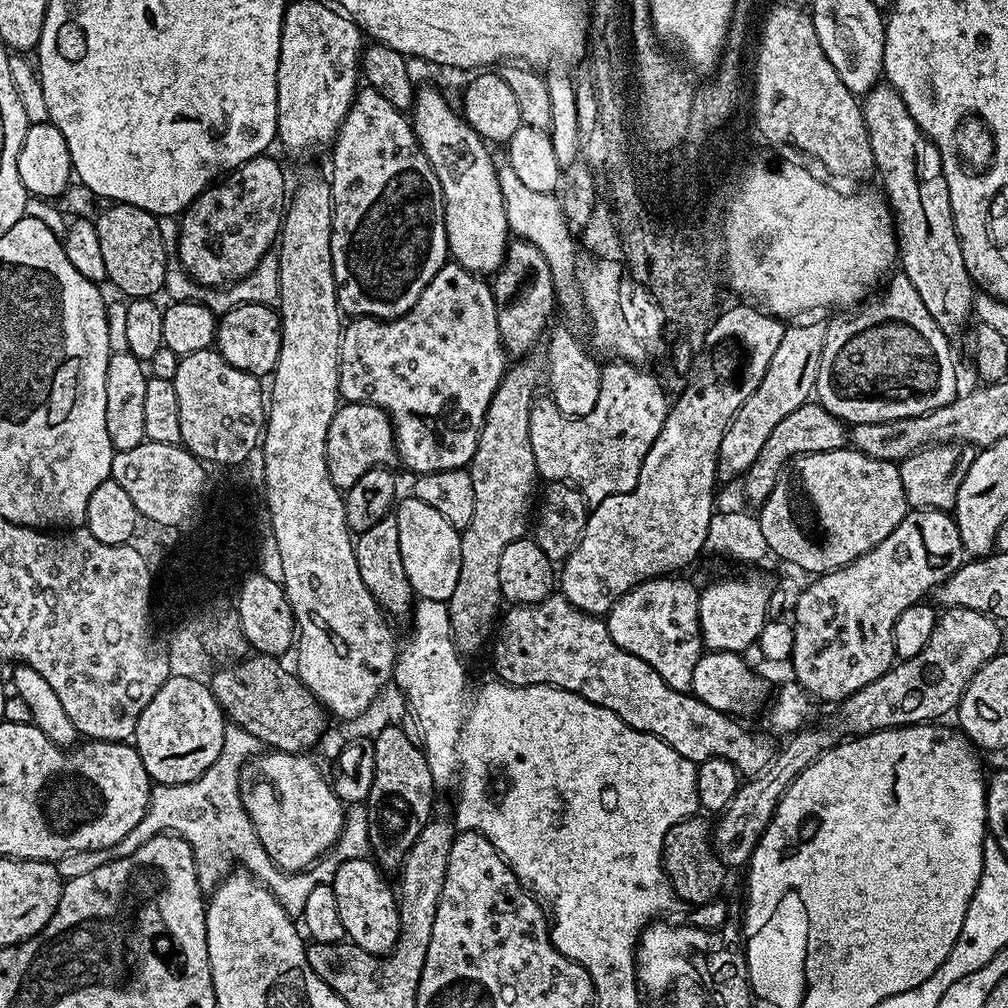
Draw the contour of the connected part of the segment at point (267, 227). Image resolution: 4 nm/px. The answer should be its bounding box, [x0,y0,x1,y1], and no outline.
[174,154,285,289]

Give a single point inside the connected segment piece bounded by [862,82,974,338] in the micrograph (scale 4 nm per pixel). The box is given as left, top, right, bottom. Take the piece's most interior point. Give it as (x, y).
(912, 169)

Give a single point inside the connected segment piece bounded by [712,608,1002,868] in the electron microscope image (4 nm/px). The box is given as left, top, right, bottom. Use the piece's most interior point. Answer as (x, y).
(917, 691)

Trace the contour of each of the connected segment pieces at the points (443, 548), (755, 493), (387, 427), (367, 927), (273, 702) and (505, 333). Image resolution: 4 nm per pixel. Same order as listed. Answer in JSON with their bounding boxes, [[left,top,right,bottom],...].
[[394,495,462,602],[742,402,845,506],[326,403,397,490],[332,859,400,956],[210,653,328,754],[490,238,558,358]]

